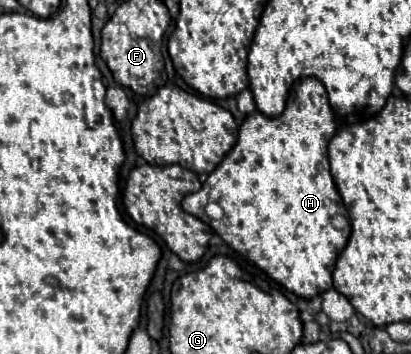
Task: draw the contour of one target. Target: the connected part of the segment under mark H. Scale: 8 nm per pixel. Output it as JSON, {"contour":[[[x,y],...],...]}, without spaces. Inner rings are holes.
{"contour":[[[314,77],[300,79],[294,83],[286,109],[280,117],[270,119],[260,111],[254,111],[244,119],[232,151],[208,175],[202,189],[186,195],[182,201],[182,209],[208,223],[230,249],[302,299],[312,299],[318,293],[332,289],[334,263],[350,237],[348,211],[338,195],[328,165],[328,141],[332,139],[334,131],[336,117],[326,99],[326,89]],[[208,203],[218,203],[222,207],[224,217],[220,221],[214,221],[206,215],[204,209]]]}

